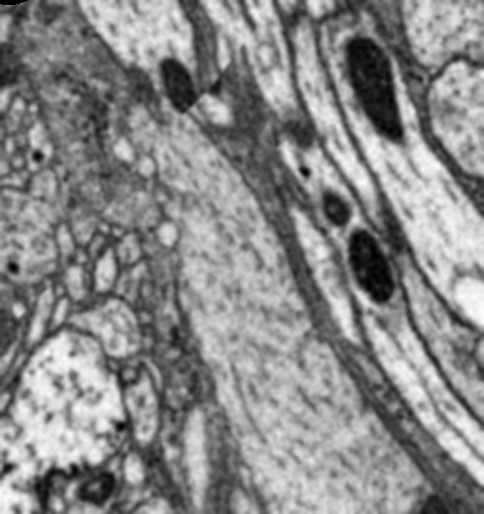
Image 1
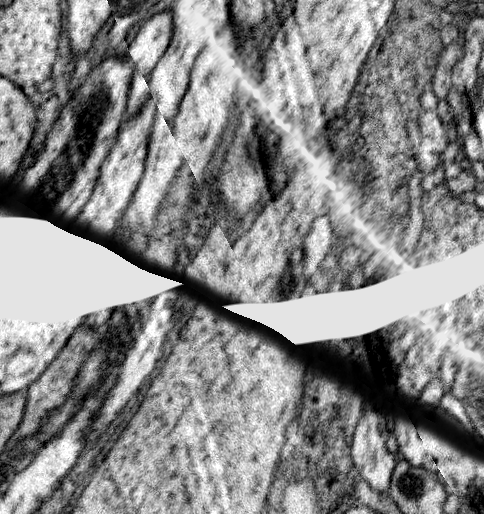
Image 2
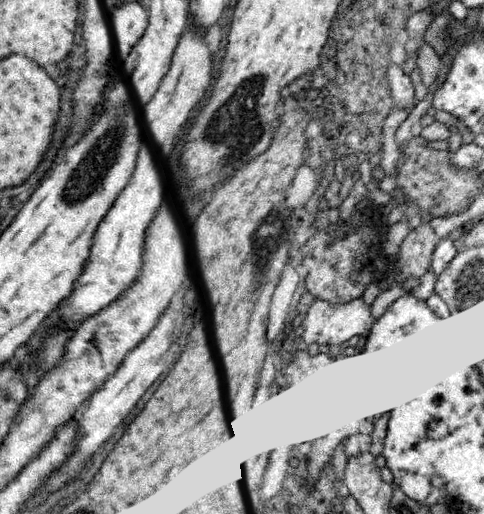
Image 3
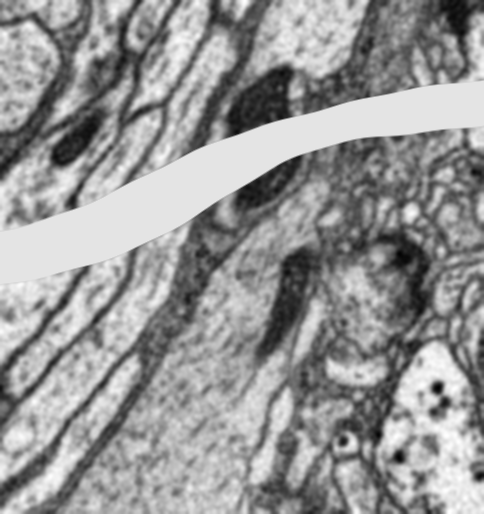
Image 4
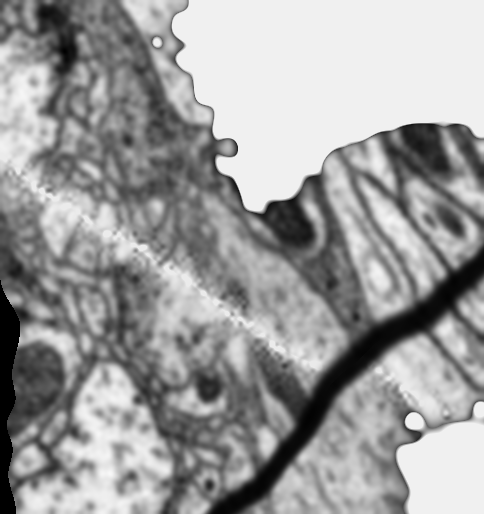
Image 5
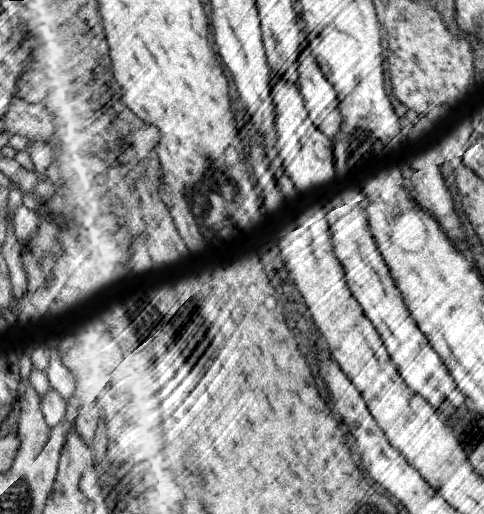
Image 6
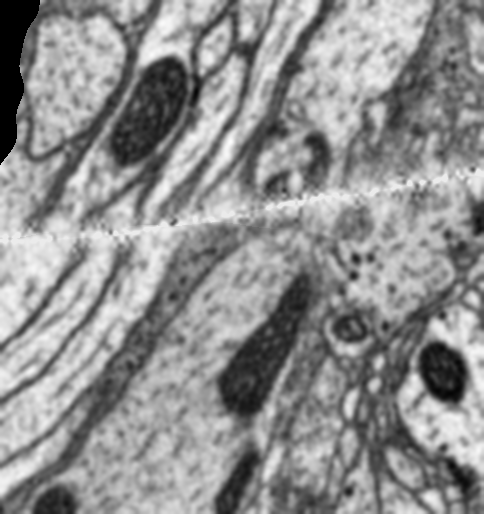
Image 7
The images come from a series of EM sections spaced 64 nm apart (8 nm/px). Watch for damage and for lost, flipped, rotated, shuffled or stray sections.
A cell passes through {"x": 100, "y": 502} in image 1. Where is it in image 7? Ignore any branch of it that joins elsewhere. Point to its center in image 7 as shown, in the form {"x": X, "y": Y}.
{"x": 408, "y": 471}

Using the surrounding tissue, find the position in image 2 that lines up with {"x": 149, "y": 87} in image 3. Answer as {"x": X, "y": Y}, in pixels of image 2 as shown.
{"x": 172, "y": 109}

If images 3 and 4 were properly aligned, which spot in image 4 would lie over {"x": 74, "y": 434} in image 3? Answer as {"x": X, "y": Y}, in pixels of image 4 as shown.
{"x": 57, "y": 449}

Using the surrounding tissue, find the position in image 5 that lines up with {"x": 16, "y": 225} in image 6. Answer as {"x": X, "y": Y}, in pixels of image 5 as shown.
{"x": 106, "y": 251}

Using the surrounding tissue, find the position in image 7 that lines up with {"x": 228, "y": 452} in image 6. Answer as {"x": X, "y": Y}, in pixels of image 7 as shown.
{"x": 205, "y": 468}

